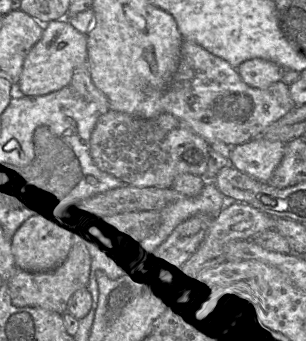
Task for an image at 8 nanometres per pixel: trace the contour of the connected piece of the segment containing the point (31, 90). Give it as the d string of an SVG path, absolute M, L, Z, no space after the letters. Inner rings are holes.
M67 18L44 25L41 39L27 54L16 91L23 96L43 96L69 86L74 71L87 64L87 35L77 31Z

